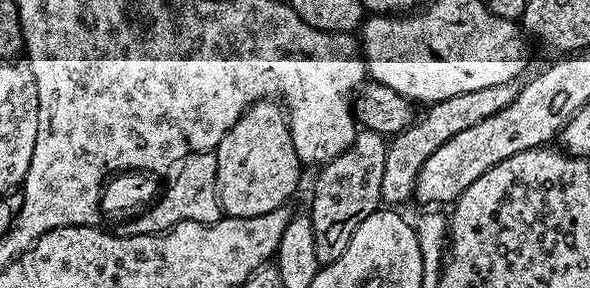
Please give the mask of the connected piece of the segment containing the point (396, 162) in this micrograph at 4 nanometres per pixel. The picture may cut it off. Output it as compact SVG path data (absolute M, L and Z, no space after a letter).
M513 84L484 87L484 91L468 91L464 95L456 95L452 99L433 102L426 114L419 116L406 129L393 134L389 138L384 159L384 187L382 199L387 206L398 207L401 201L414 197L414 188L420 167L424 167L428 157L448 139L460 135L468 127L496 115L508 103L514 101L516 89Z

